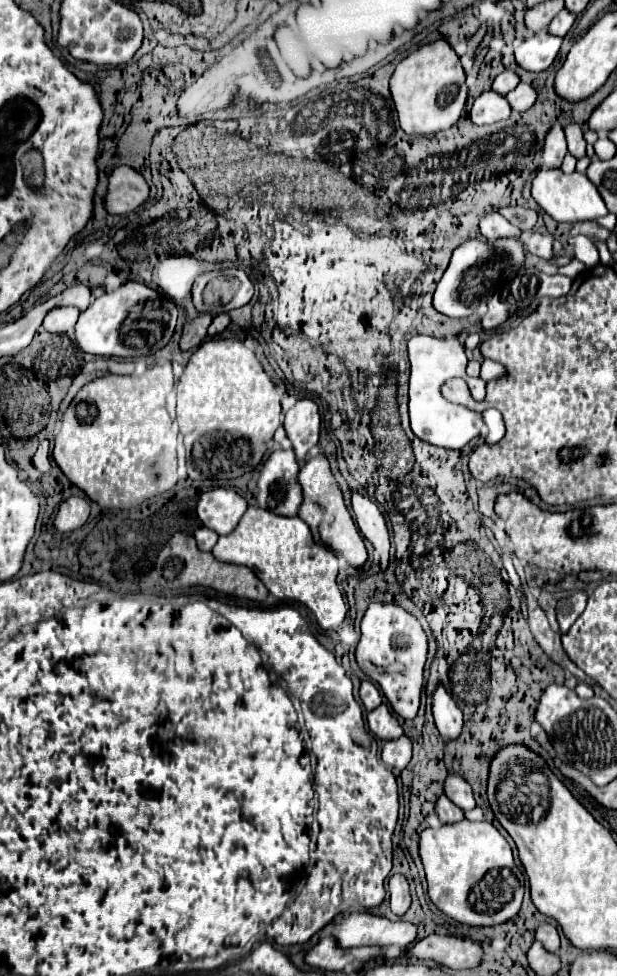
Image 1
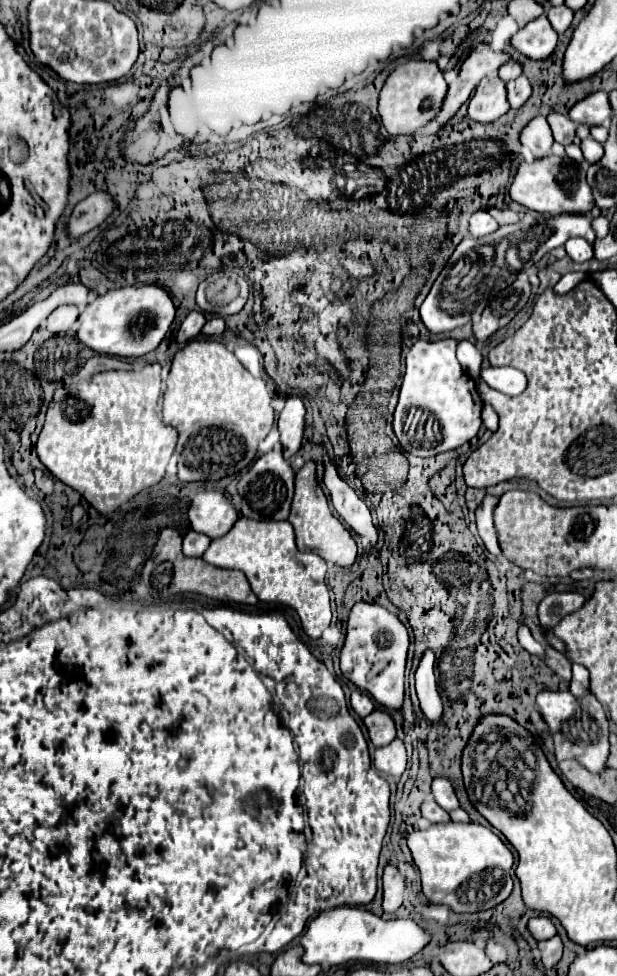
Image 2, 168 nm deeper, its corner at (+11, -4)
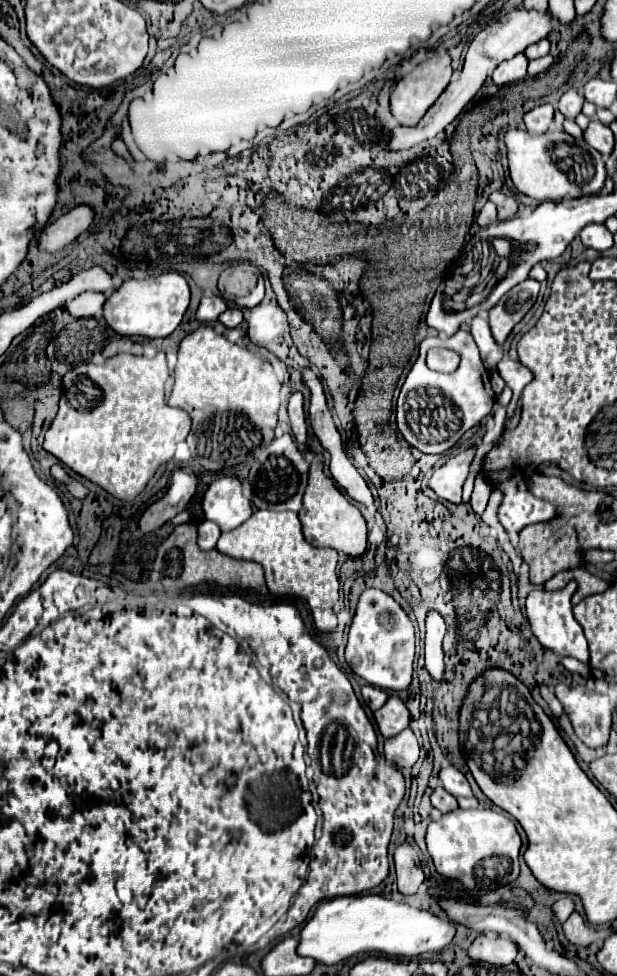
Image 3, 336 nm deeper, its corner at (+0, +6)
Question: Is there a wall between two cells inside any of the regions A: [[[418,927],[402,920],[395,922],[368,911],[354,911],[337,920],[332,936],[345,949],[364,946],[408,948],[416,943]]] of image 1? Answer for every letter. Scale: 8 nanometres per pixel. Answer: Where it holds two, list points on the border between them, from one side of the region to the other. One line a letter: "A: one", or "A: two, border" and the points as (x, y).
A: one

